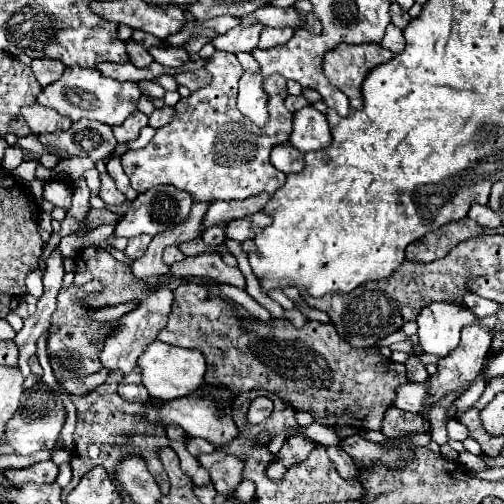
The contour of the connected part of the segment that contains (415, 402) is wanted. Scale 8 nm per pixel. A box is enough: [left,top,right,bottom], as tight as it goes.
[392,383,428,413]

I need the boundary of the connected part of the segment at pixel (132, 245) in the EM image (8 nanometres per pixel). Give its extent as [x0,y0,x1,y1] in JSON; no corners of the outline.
[124,235,152,259]

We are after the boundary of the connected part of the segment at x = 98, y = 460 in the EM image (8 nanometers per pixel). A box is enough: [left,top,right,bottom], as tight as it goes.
[70,371,170,493]

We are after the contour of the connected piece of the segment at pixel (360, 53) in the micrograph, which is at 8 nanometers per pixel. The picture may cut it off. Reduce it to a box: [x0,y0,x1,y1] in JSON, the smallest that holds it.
[322,43,394,109]

